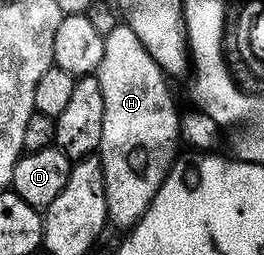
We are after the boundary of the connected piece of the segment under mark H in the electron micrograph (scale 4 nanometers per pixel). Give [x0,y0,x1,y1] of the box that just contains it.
[96,23,180,231]

